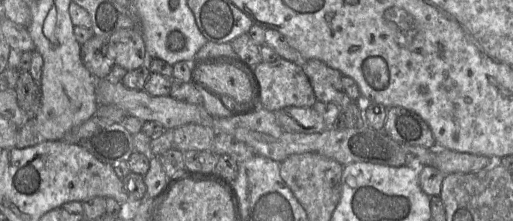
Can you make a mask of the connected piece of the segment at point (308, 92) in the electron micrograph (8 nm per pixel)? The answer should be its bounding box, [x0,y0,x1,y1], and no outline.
[255,58,317,111]

